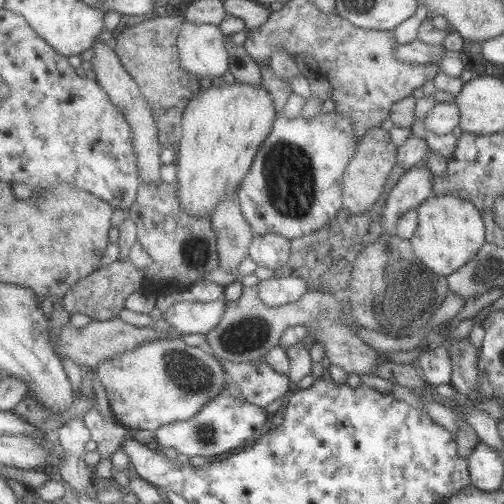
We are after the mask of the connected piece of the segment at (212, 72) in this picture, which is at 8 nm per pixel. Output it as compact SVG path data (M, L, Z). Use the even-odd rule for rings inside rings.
M185 21L177 38L180 66L196 78L216 78L229 69L226 35L215 24Z

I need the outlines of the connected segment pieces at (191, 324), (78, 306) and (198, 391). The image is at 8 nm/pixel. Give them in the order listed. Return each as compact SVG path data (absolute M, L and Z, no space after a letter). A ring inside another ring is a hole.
M224 298L210 302L178 301L162 314L175 331L184 334L208 334L224 314L227 301Z
M117 260L107 267L98 268L98 271L79 279L74 288L65 296L63 302L65 307L76 314L80 312L87 314L92 320L110 320L118 317L120 310L124 308L126 296L130 296L134 290L138 290L144 284L146 272L136 268L130 261Z
M159 338L146 342L130 352L105 360L97 369L114 418L133 430L155 431L159 426L192 418L209 400L222 393L229 380L221 362L209 348L203 345L190 346L182 338Z

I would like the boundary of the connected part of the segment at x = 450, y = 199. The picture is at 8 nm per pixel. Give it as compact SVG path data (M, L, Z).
M452 194L432 196L424 200L417 211L419 223L410 241L411 246L416 257L432 269L436 276L447 277L456 272L478 256L486 244L484 219L475 204L469 200Z

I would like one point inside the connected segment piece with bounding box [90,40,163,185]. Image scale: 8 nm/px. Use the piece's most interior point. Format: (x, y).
(123, 89)

